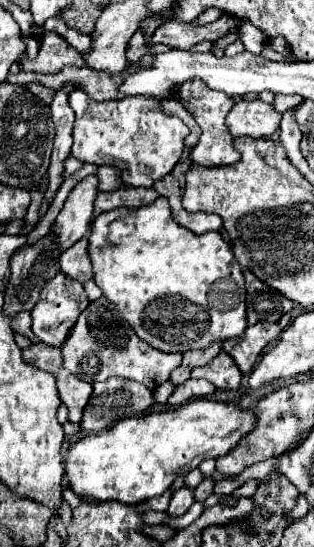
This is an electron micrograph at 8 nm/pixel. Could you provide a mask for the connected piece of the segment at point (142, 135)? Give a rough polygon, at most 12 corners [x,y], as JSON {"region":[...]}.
{"region":[[69,94],[71,154],[127,186],[173,170],[189,134],[147,96]]}

